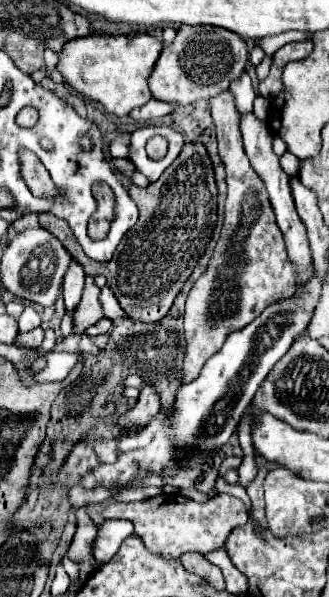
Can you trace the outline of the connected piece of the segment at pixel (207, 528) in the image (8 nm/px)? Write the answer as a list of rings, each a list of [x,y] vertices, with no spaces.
[[[179,494],[165,495],[149,498],[143,502],[115,502],[103,508],[101,516],[105,520],[119,518],[129,520],[135,526],[135,534],[143,540],[143,544],[159,556],[167,560],[179,558],[185,552],[199,552],[207,554],[211,550],[223,548],[229,532],[247,522],[247,506],[229,494],[217,494],[215,498],[199,504]]]

